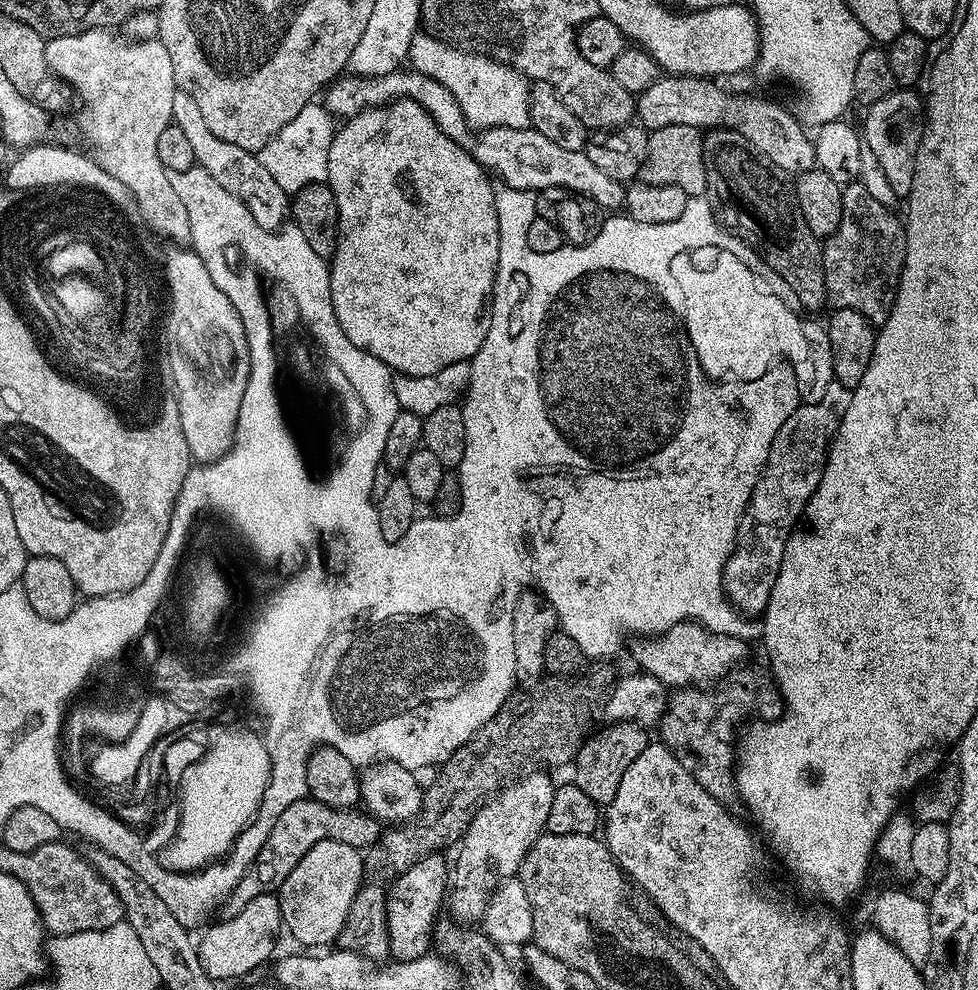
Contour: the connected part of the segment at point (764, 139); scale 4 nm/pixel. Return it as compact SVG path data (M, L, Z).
M662 76L636 98L636 116L648 130L662 126L694 126L701 130L723 127L742 134L770 162L789 174L807 172L817 165L811 135L800 118L776 102L758 96L730 94L715 81L699 76Z

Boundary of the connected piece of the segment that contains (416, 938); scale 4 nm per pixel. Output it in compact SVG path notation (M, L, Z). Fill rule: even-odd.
M437 854L414 862L414 866L391 881L387 889L386 926L390 938L388 950L393 961L422 958L433 951L436 922L450 888L450 864L444 858Z

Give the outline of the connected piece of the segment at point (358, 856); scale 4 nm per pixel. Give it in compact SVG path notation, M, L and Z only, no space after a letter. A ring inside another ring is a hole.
M330 839L312 846L301 862L294 866L294 870L290 872L277 893L280 919L287 933L289 930L296 941L306 946L324 948L330 942L335 943L340 937L342 926L345 925L345 920L349 916L350 905L364 883L365 876L364 856L358 848Z

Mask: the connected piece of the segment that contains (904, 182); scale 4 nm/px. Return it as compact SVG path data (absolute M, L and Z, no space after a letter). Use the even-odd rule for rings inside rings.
M897 87L878 102L867 105L862 127L862 143L874 150L882 171L897 198L906 198L914 186L914 162L926 123L926 104L921 93L911 88Z

